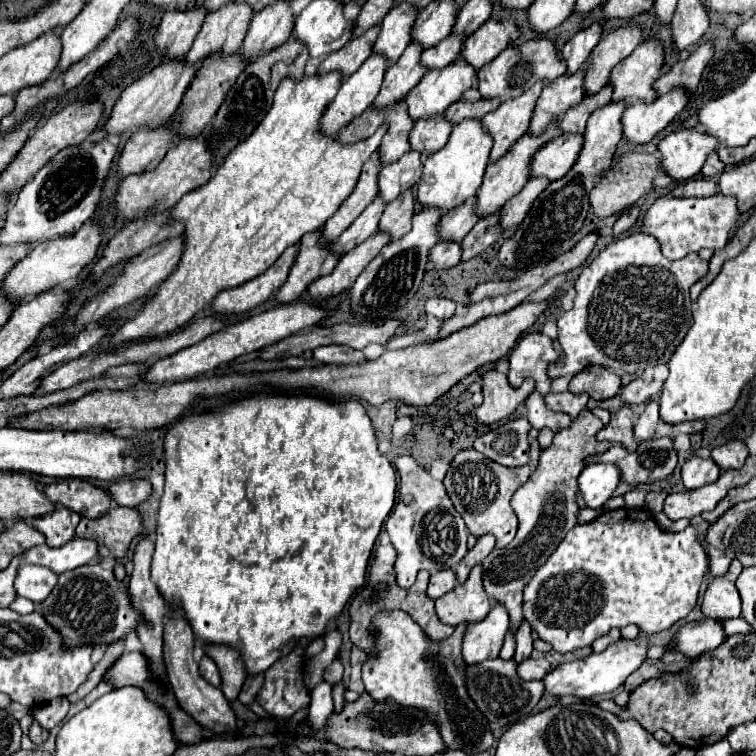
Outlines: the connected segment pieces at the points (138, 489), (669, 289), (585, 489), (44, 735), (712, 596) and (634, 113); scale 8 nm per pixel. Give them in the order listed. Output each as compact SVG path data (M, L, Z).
M125 478L121 482L115 482L109 488L113 500L119 506L129 506L129 508L137 508L139 504L143 504L145 500L151 498L153 494L153 486L149 480L145 478Z
M635 232L609 244L577 278L573 310L565 312L557 320L559 344L563 348L563 368L559 368L559 362L553 364L549 368L549 376L559 378L563 374L577 374L593 364L599 364L611 372L643 374L649 366L667 364L693 322L689 288L707 274L707 268L707 262L701 260L699 254L687 254L679 262L667 260L659 248L659 242L645 232Z
M591 464L579 474L579 492L589 508L601 508L619 484L619 470L611 464Z
M33 722L33 726L31 726L31 732L29 732L29 738L31 738L31 742L33 744L43 744L47 738L49 738L49 732L45 730L45 728L41 728L37 722Z
M735 558L725 576L713 578L709 582L701 604L701 610L707 618L721 620L721 618L737 618L741 614L741 596L735 586L735 580L741 574L741 570L743 566Z
M673 90L651 104L627 106L623 114L623 138L631 144L649 144L685 108L687 100L689 96L683 90Z

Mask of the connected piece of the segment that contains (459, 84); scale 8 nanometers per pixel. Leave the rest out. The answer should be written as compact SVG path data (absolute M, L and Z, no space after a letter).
M449 64L443 70L427 72L421 82L405 96L413 122L437 116L455 104L473 86L475 68L469 64Z

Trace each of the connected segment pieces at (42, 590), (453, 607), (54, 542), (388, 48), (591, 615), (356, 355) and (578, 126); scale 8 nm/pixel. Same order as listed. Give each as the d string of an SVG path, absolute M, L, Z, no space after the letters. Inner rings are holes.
M21 564L17 578L15 578L15 590L19 596L41 604L57 584L57 574L49 568L35 566L35 564Z
M481 566L471 570L465 584L457 584L453 592L435 600L435 608L439 620L449 626L457 626L461 622L481 622L491 610L491 600L481 584Z
M57 508L51 512L51 516L41 516L39 520L33 520L33 528L45 534L47 546L63 546L75 538L75 528L79 524L81 516L77 512L71 512L69 508Z
M397 4L391 12L383 18L381 32L373 44L373 54L381 54L387 60L397 62L407 44L411 42L411 24L415 22L415 8L409 4Z
M619 508L603 512L589 524L577 524L567 532L557 550L525 586L523 616L539 638L557 652L591 646L611 628L625 628L627 624L639 624L641 632L661 632L695 608L705 572L707 554L693 526L683 532L663 532L651 512Z
M347 346L315 348L313 360L317 364L363 364L363 362L367 362L367 358L361 350L353 350Z
M609 84L603 86L603 90L599 90L595 96L583 98L579 106L575 106L563 114L563 118L559 120L561 134L583 134L583 128L585 128L591 112L595 112L597 108L603 108L607 102L611 102L611 86Z

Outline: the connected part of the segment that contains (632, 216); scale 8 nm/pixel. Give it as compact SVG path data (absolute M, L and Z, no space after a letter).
M633 206L633 208L625 210L625 212L619 216L619 220L615 222L615 226L613 226L613 236L615 236L615 238L623 236L623 234L637 222L637 218L639 218L639 206Z

